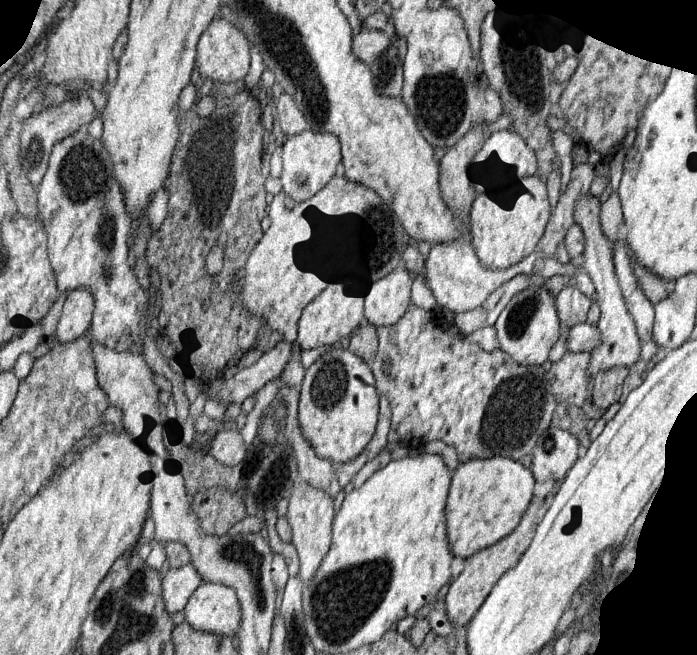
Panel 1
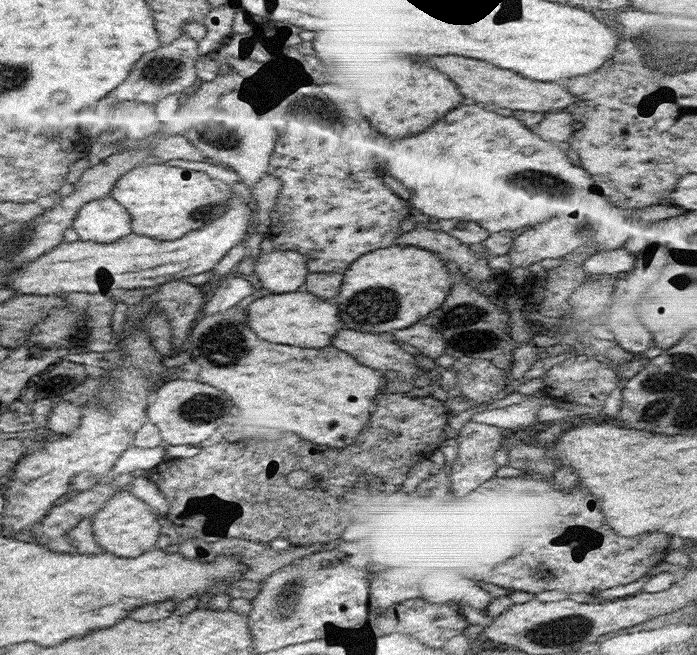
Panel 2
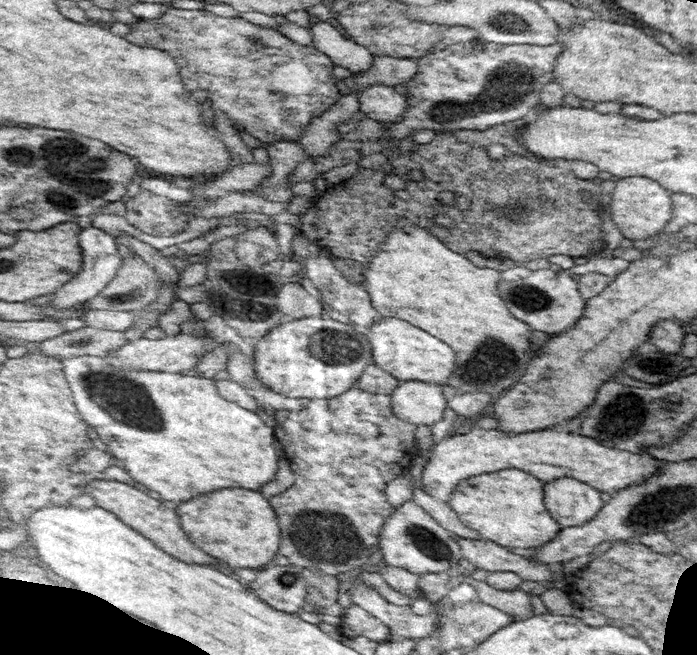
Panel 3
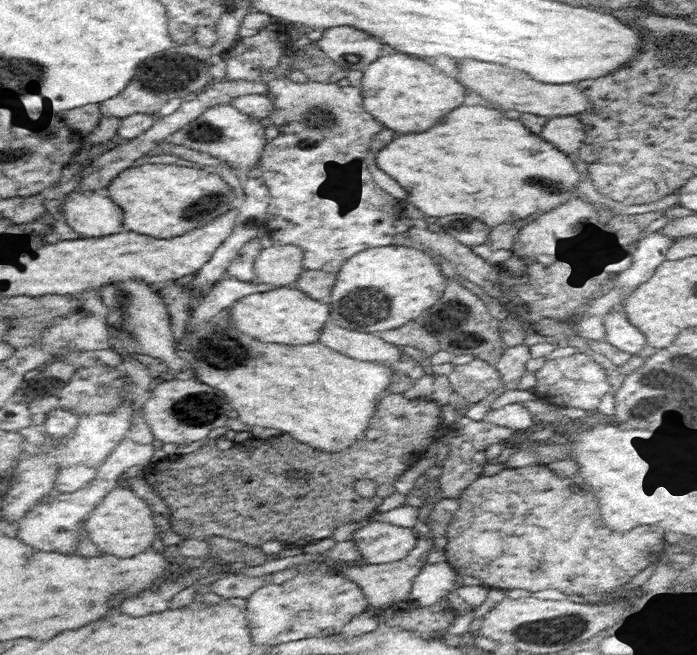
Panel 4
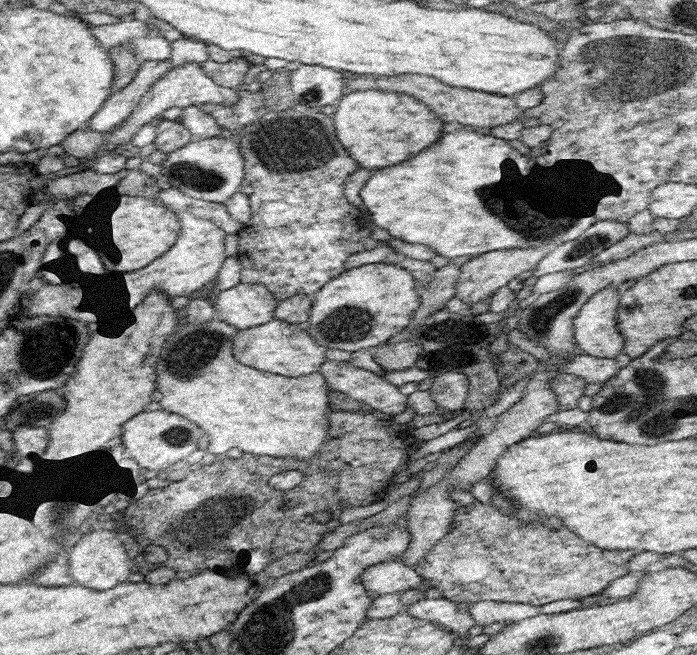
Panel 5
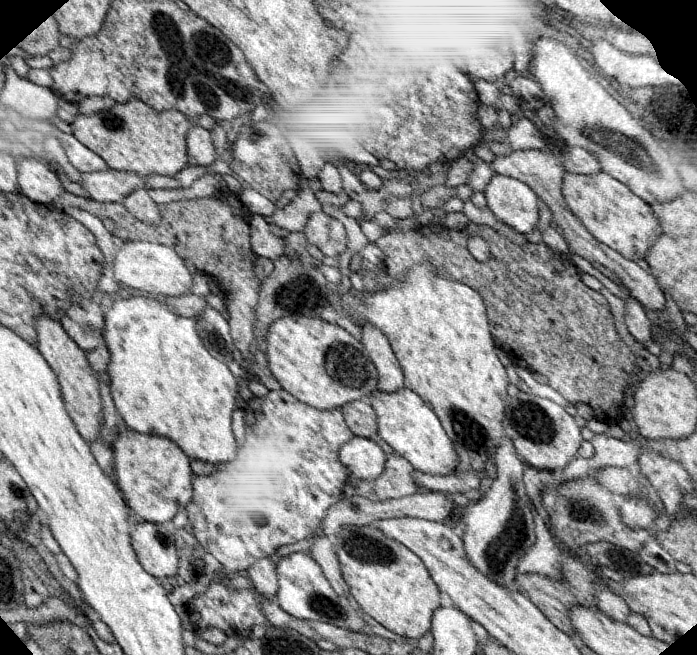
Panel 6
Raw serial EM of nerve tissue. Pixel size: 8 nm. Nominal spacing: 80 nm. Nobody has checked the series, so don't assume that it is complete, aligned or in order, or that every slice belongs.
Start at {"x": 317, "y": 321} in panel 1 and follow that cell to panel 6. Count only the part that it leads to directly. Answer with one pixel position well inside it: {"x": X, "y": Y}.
{"x": 405, "y": 423}

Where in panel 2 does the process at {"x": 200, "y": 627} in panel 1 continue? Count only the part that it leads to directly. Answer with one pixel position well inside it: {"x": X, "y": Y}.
{"x": 624, "y": 321}

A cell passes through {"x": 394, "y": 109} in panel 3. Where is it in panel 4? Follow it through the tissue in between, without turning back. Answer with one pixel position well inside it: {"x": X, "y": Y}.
{"x": 380, "y": 543}

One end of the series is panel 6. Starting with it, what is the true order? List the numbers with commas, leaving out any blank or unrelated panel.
6, 4, 2, 3, 5, 1

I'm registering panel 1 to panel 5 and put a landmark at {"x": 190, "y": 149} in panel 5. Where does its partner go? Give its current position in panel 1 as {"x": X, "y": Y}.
{"x": 555, "y": 318}

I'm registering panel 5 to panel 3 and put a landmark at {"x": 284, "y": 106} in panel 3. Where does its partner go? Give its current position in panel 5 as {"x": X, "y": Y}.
{"x": 472, "y": 537}

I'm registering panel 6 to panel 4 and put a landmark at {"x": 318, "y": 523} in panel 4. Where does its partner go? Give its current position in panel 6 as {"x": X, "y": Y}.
{"x": 539, "y": 259}

